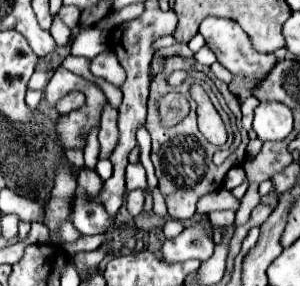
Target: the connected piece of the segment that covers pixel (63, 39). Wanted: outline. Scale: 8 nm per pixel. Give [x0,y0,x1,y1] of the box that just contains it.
[50,19,72,47]

